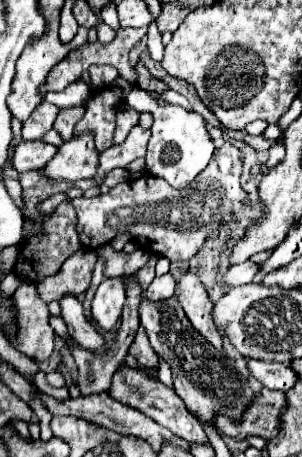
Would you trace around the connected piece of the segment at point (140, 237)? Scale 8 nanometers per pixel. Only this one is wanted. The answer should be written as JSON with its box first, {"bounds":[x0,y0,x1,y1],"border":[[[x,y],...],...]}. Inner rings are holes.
{"bounds":[72,140,248,262],"border":[[[226,140],[222,148],[218,148],[210,160],[210,164],[194,178],[192,188],[176,190],[166,180],[142,174],[136,180],[126,180],[116,184],[108,194],[94,198],[74,198],[72,204],[78,214],[78,234],[84,238],[90,248],[98,248],[108,244],[118,234],[130,234],[132,240],[152,252],[162,254],[172,262],[184,262],[196,256],[210,234],[214,234],[220,224],[228,224],[234,212],[234,206],[246,204],[248,194],[240,186],[242,152]],[[118,208],[136,208],[140,212],[114,212]]]}

